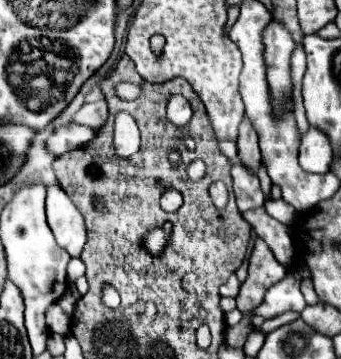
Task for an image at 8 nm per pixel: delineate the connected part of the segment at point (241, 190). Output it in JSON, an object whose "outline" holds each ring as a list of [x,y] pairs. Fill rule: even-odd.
{"outline":[[[237,162],[231,168],[231,176],[233,176],[233,190],[235,190],[239,212],[243,214],[245,210],[261,208],[263,202],[265,202],[265,196],[263,196],[261,188],[259,188],[257,174],[249,172],[245,166],[241,166]]]}

